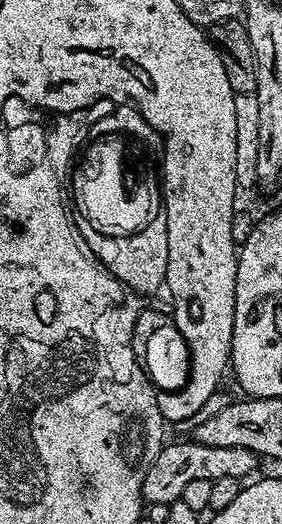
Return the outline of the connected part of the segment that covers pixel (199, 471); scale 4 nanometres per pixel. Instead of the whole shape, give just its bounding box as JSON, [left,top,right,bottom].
[143,438,256,506]

